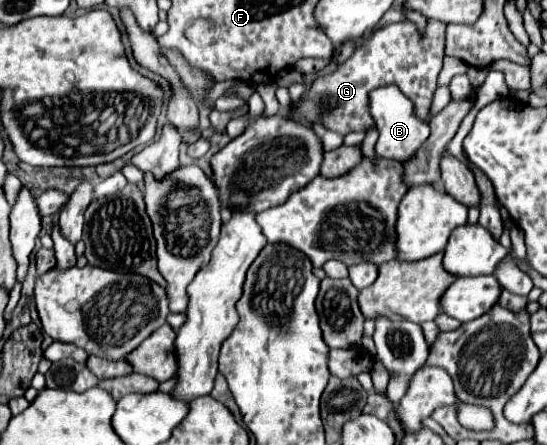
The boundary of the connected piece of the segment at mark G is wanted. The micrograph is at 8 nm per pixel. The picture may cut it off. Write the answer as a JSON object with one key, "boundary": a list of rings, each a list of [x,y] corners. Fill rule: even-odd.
{"boundary":[[[411,21],[391,23],[375,31],[371,39],[367,39],[343,65],[337,67],[337,71],[315,77],[315,81],[311,83],[311,87],[307,87],[303,97],[291,103],[287,117],[307,123],[309,127],[321,123],[325,129],[341,135],[353,131],[367,133],[369,129],[375,129],[375,121],[369,113],[367,93],[381,85],[393,83],[403,91],[403,95],[407,95],[413,101],[415,115],[429,123],[429,109],[433,93],[437,89],[437,75],[441,71],[441,61],[445,57],[443,37],[445,25],[439,21],[429,21],[425,35],[419,35]]]}

